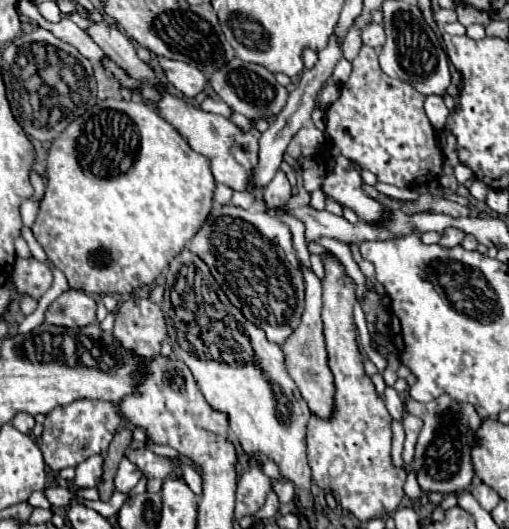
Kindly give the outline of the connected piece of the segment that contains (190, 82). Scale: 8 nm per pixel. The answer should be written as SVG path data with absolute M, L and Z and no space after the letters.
M160 57L160 65L166 73L168 83L174 85L178 91L182 91L186 97L196 97L208 85L208 79L192 65L186 65L182 61L162 59L162 57Z

